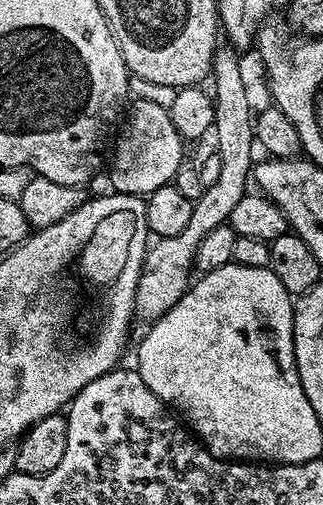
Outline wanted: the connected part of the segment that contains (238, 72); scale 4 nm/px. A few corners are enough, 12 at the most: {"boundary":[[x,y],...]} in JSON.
{"boundary":[[239,52],[210,66],[220,173],[176,237],[147,250],[134,314],[159,319],[192,282],[200,241],[248,193],[254,116]]}

